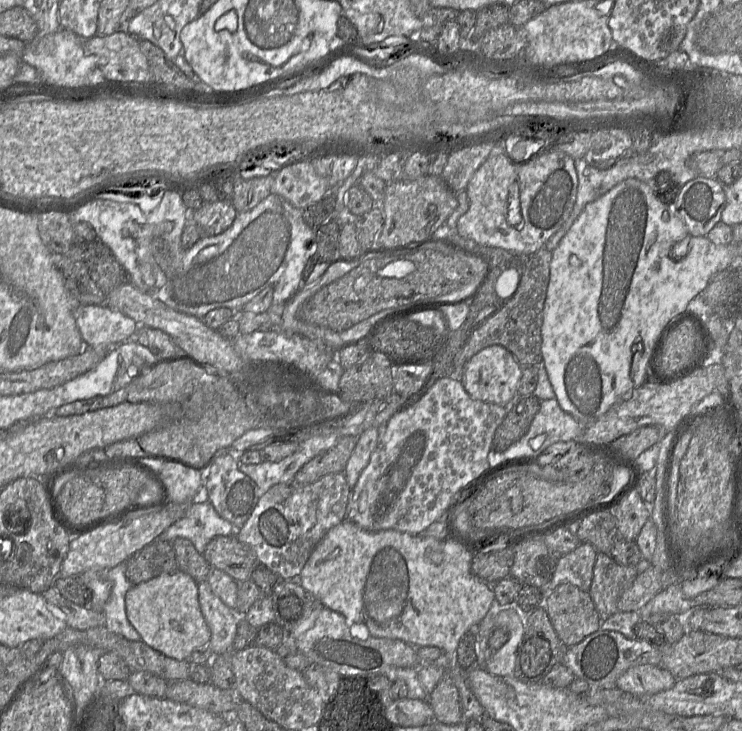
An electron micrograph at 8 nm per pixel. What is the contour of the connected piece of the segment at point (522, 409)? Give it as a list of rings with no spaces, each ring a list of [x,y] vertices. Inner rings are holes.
[[[534,395],[521,397],[508,411],[497,427],[493,438],[493,450],[504,452],[509,446],[521,439],[540,409],[540,400]]]

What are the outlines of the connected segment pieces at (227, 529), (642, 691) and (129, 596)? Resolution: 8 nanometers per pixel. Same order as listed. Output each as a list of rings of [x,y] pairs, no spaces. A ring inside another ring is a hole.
[[[201,495],[191,503],[185,516],[173,523],[157,539],[173,542],[177,538],[186,538],[203,554],[213,538],[236,535],[236,531],[234,525],[221,517]]]
[[[637,665],[627,669],[616,681],[615,687],[635,696],[649,697],[671,689],[674,676],[661,665]]]
[[[179,569],[134,585],[125,595],[125,607],[127,618],[142,641],[167,657],[188,660],[195,649],[210,644],[211,632],[200,608],[198,582]]]

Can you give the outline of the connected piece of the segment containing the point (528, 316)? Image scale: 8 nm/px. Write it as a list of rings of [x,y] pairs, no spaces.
[[[542,247],[525,258],[525,267],[520,275],[516,292],[502,309],[484,323],[476,326],[468,339],[454,357],[456,376],[460,380],[460,373],[466,362],[483,348],[500,345],[510,351],[521,366],[538,365],[543,361],[541,344],[541,327],[543,309],[547,287],[550,278],[550,263],[552,251]]]

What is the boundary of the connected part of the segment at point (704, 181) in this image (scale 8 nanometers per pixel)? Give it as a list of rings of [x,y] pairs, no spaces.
[[[696,178],[684,184],[674,201],[689,235],[706,236],[721,221],[725,208],[724,185],[716,178]]]

